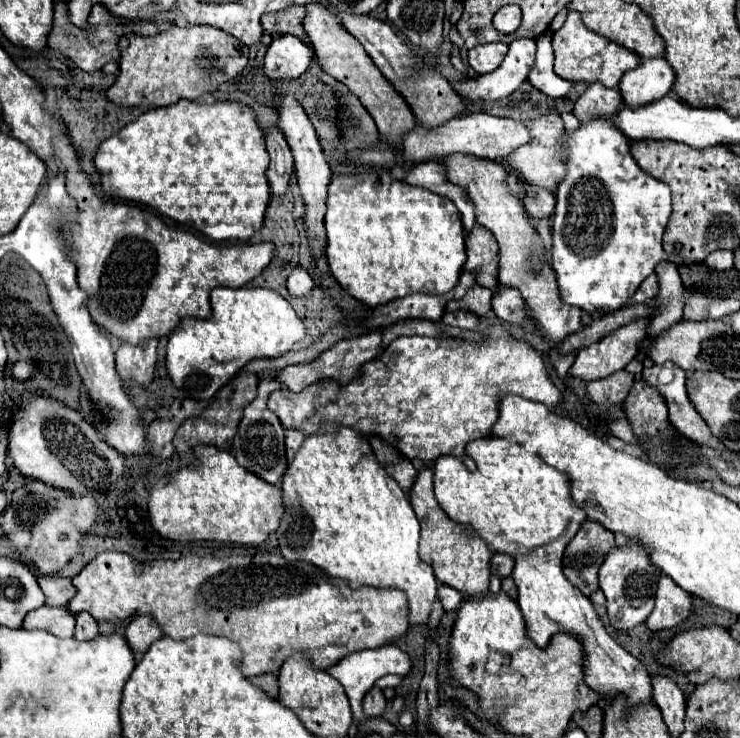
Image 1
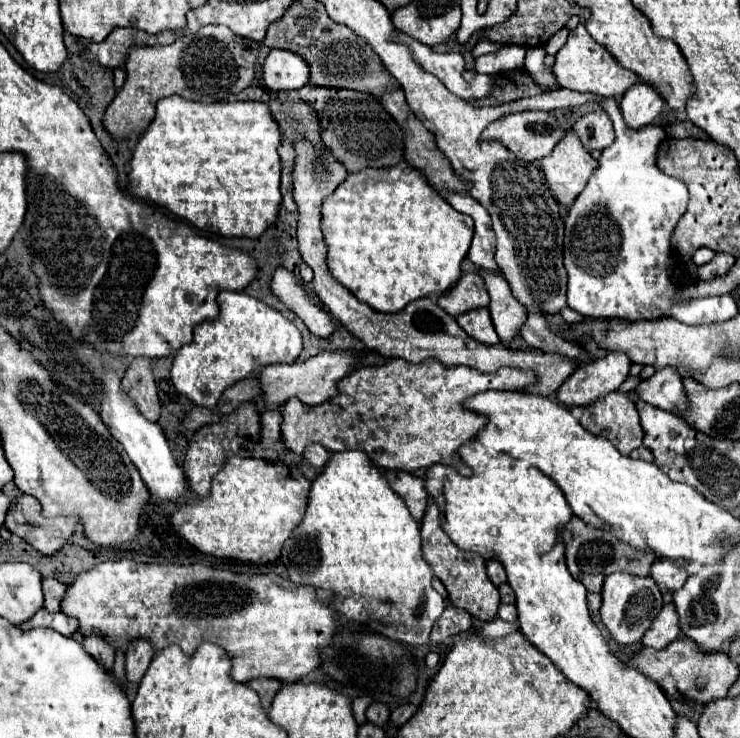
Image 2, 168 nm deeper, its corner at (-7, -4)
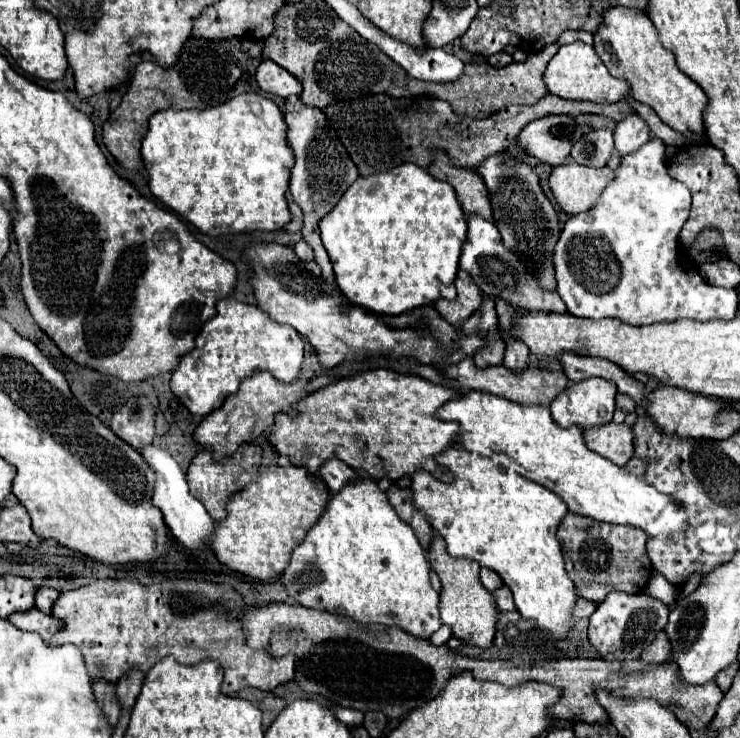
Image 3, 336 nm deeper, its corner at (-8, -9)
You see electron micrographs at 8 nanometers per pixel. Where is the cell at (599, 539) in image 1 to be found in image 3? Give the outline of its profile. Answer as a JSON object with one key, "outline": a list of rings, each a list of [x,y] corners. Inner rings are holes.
{"outline":[[[569,512],[559,524],[557,540],[563,548],[565,570],[569,578],[573,578],[577,594],[581,598],[599,604],[611,590],[623,590],[629,594],[645,590],[653,568],[645,550],[647,536],[641,530],[631,526],[605,524]]]}

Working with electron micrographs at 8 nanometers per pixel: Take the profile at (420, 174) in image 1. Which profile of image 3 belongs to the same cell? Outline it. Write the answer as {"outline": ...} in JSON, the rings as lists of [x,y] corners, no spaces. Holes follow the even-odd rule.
{"outline":[[[469,214],[467,222],[469,222],[469,234],[467,234],[467,240],[463,246],[459,266],[471,274],[471,278],[475,280],[475,284],[481,288],[483,294],[503,298],[505,302],[509,302],[515,308],[521,308],[525,312],[555,312],[555,314],[567,312],[561,296],[557,292],[541,290],[537,286],[537,280],[527,272],[525,264],[515,254],[505,250],[499,230],[495,228],[493,222],[485,220],[483,216],[477,216],[477,214]]]}

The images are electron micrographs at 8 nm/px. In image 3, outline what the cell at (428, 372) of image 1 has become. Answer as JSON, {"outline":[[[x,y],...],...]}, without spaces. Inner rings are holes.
{"outline":[[[377,368],[341,378],[335,384],[311,392],[297,404],[301,414],[293,418],[287,412],[279,412],[275,424],[269,428],[269,440],[279,454],[291,458],[291,464],[303,466],[311,474],[335,456],[375,480],[397,480],[425,468],[437,480],[451,482],[453,474],[445,466],[437,466],[435,458],[455,444],[459,424],[443,422],[435,414],[439,406],[459,396],[461,392],[455,388],[413,374]]]}

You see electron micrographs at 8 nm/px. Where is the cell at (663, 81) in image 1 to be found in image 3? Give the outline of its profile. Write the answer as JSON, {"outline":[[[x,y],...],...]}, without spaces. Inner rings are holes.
{"outline":[[[631,112],[631,114],[627,114],[625,120],[617,122],[617,128],[615,128],[615,150],[621,156],[629,154],[629,152],[635,152],[649,138],[651,138],[651,132],[649,132],[647,122],[637,112]]]}

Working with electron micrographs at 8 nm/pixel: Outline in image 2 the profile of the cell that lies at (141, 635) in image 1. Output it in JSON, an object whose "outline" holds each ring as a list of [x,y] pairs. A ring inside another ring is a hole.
{"outline":[[[136,639],[126,651],[126,679],[130,683],[140,683],[150,661],[154,657],[154,651],[150,647],[150,641]]]}

